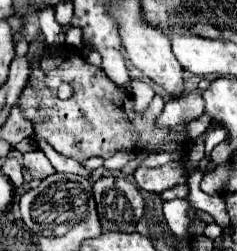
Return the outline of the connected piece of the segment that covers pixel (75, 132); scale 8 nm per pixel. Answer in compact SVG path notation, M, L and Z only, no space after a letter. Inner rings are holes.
M40 36L30 42L30 54L34 60L30 66L30 82L20 98L22 112L34 124L34 134L44 138L58 154L74 158L82 164L92 156L110 158L118 150L188 150L186 144L168 142L168 128L154 126L156 116L164 108L164 100L160 96L154 96L144 116L138 116L134 112L134 100L124 90L118 90L118 86L104 74L102 68L88 64L86 58L76 50L64 48L60 54L50 54L44 44L44 36ZM62 82L68 82L74 88L72 98L66 102L56 94Z

